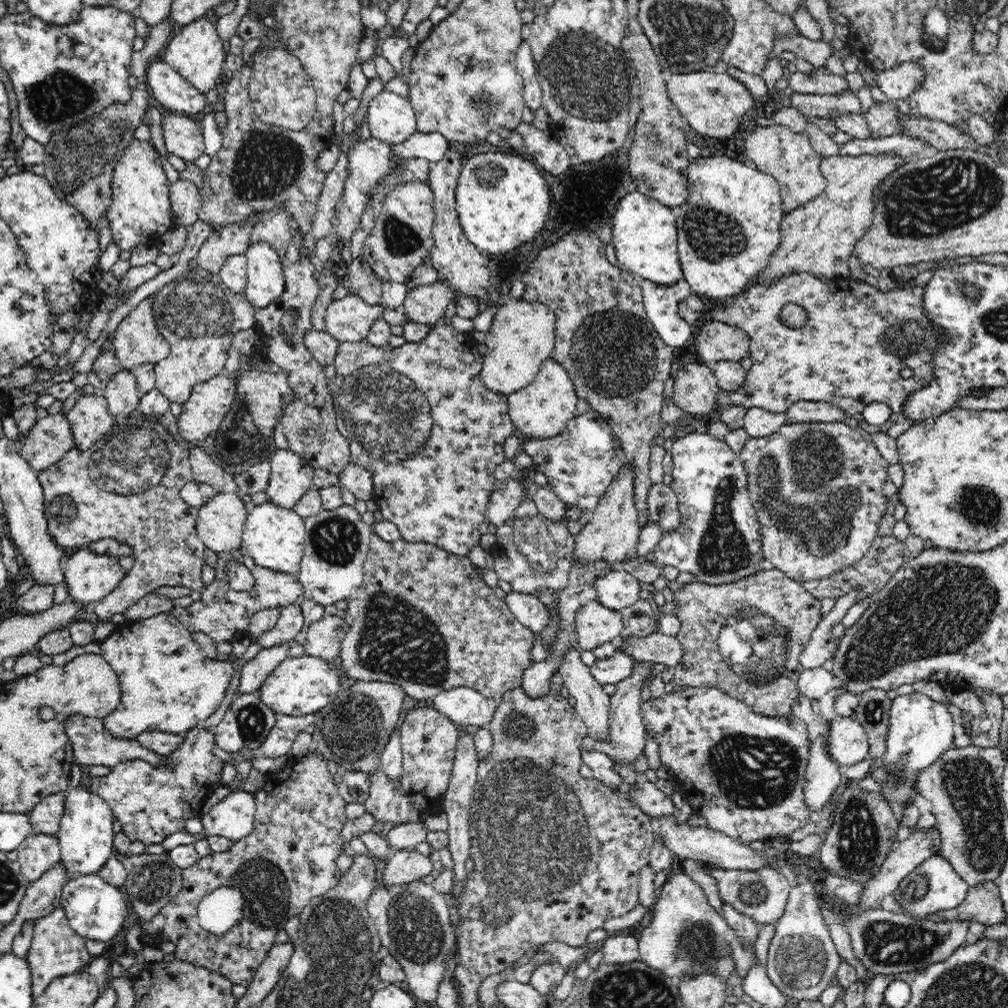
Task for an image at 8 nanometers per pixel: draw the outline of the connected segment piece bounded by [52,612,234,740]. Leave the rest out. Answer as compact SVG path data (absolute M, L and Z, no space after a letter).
M171 612L117 625L112 634L101 643L74 645L69 651L53 656L52 662L54 666L63 667L80 655L100 655L118 675L121 688L120 704L114 712L103 718L103 725L112 736L128 740L136 739L148 730L183 735L200 727L222 704L230 686L230 678L234 674L234 663L207 657L196 644L190 629Z

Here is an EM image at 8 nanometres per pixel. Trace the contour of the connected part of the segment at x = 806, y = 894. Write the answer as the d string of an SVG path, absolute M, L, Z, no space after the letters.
M800 875L798 886L791 888L784 916L775 923L767 951L767 974L770 981L787 998L813 1002L837 978L841 960L836 952L830 931L820 913L820 893L806 875Z

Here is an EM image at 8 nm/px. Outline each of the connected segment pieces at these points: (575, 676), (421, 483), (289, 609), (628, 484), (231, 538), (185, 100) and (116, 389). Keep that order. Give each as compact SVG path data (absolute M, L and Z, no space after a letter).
M580 648L570 649L563 656L559 674L564 688L576 698L574 709L584 721L587 735L595 741L609 741L611 696L594 680L589 667L580 661Z
M446 316L430 326L426 338L417 343L407 342L395 348L389 343L377 347L370 344L367 339L339 342L333 362L336 376L332 382L329 382L329 392L335 408L338 430L350 442L352 463L374 473L374 500L384 515L383 518L398 527L401 538L407 543L436 545L456 556L463 557L468 557L470 551L482 539L480 524L486 520L488 502L496 480L495 470L506 461L504 455L506 438L516 434L516 428L508 415L507 396L488 390L480 380L479 374L485 355L480 353L478 345L479 342L470 332L459 332L452 325L451 318Z
M296 602L281 609L276 626L260 636L257 642L264 649L286 644L291 640L300 639L305 627L302 609L299 602Z
M624 461L623 468L615 480L610 483L606 495L598 502L589 523L575 535L575 551L573 556L578 561L610 561L610 566L620 567L621 561L629 558L637 559L636 546L638 536L643 529L639 523L640 511L636 505L636 476L638 469L630 461Z
M218 493L199 509L198 538L216 554L241 548L248 512L238 495Z
M167 62L151 63L145 82L152 100L166 113L196 114L206 110L207 98L196 91L194 86Z
M121 369L101 393L107 400L107 407L112 416L124 416L128 419L137 414L141 396L132 372Z

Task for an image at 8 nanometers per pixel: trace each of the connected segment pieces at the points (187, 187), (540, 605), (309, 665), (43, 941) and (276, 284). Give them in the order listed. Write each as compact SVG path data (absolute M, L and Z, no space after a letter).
M179 178L171 184L169 201L177 224L190 228L191 225L198 222L202 197L192 181Z
M510 591L505 601L517 618L517 622L532 630L537 636L551 619L549 608L536 595Z
M303 655L300 657L286 657L262 682L258 696L274 713L286 716L310 715L328 704L331 704L340 688L340 676L327 660L320 657Z
M61 907L38 919L34 926L31 948L25 957L33 979L34 1001L44 994L54 979L78 973L86 968L94 957L88 952L85 942L86 940L70 928L65 911Z
M266 242L251 244L247 256L246 301L254 310L266 308L284 292L284 263Z

